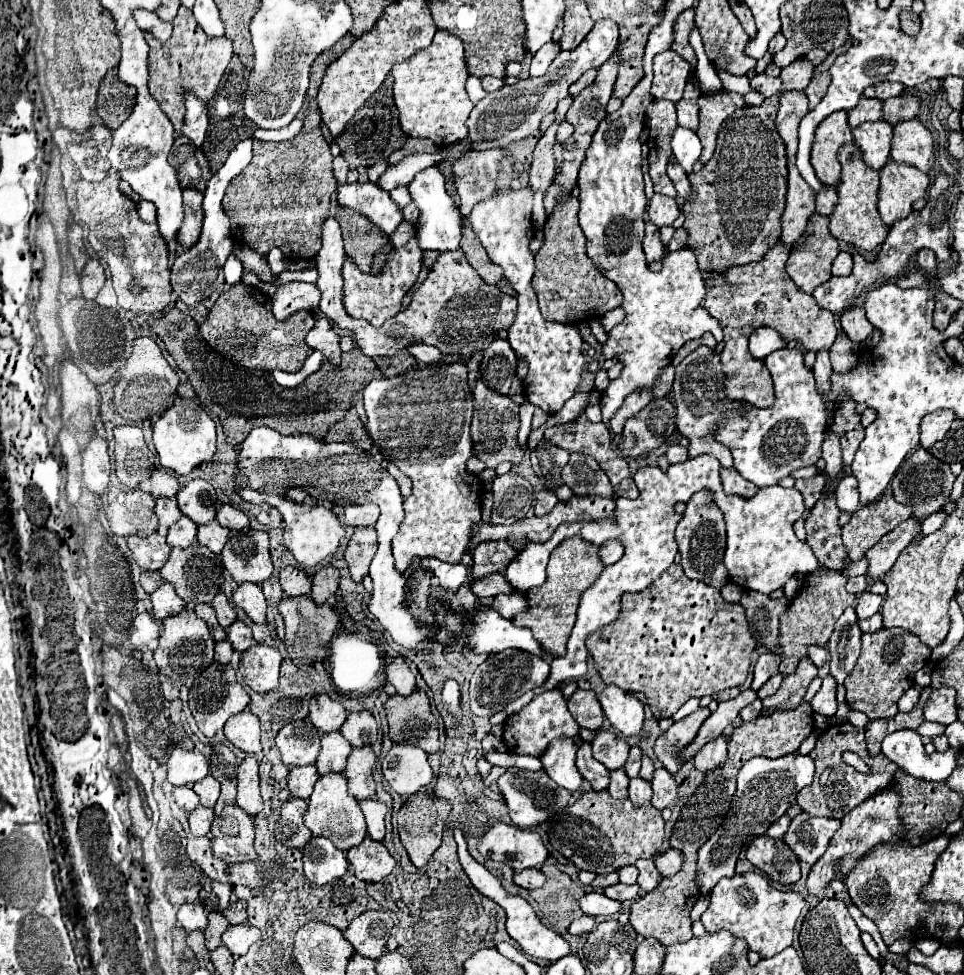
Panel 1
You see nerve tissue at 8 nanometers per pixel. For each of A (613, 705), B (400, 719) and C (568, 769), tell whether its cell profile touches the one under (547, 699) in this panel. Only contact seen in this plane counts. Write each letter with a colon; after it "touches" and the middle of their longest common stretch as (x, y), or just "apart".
A: apart
B: apart
C: touches (555, 739)

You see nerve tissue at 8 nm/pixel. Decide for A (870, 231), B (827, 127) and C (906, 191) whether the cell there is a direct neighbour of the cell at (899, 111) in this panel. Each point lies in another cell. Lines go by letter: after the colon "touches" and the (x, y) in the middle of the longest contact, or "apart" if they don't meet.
A: apart
B: apart
C: apart

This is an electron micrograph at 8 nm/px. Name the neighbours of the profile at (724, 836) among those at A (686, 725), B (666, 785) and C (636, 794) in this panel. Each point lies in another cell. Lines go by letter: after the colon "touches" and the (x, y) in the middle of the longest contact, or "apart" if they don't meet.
A: apart
B: apart
C: apart

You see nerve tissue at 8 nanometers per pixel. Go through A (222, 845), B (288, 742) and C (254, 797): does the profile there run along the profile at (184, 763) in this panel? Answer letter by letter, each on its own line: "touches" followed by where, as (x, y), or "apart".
A: apart
B: apart
C: apart

